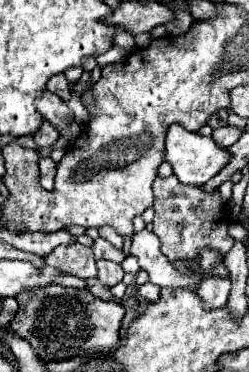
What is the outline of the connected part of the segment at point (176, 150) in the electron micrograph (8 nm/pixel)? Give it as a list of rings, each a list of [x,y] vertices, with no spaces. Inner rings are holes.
[[[179,124],[169,126],[167,130],[167,140],[165,140],[165,158],[167,162],[171,162],[175,176],[179,178],[181,184],[193,184],[193,186],[203,186],[207,180],[211,180],[213,176],[217,176],[227,164],[229,164],[229,150],[217,146],[217,142],[213,142],[213,138],[205,138],[197,132],[189,132]]]

